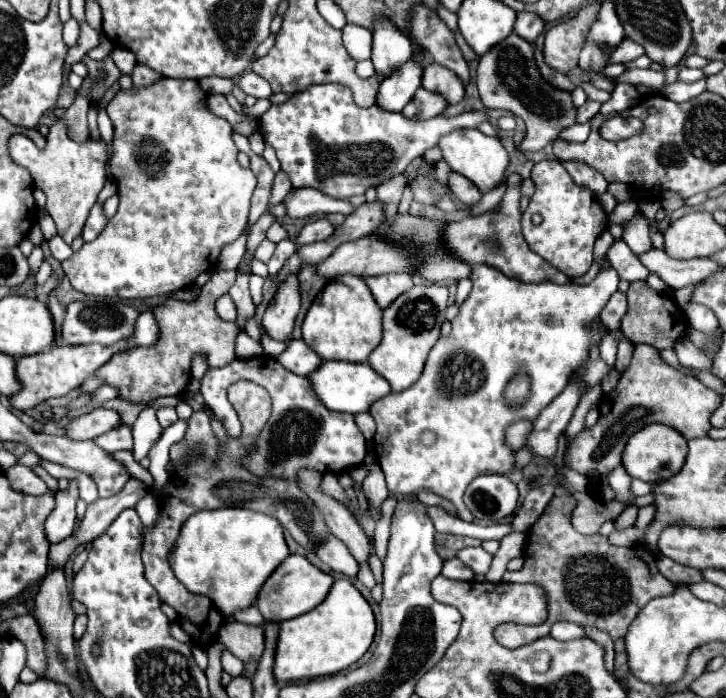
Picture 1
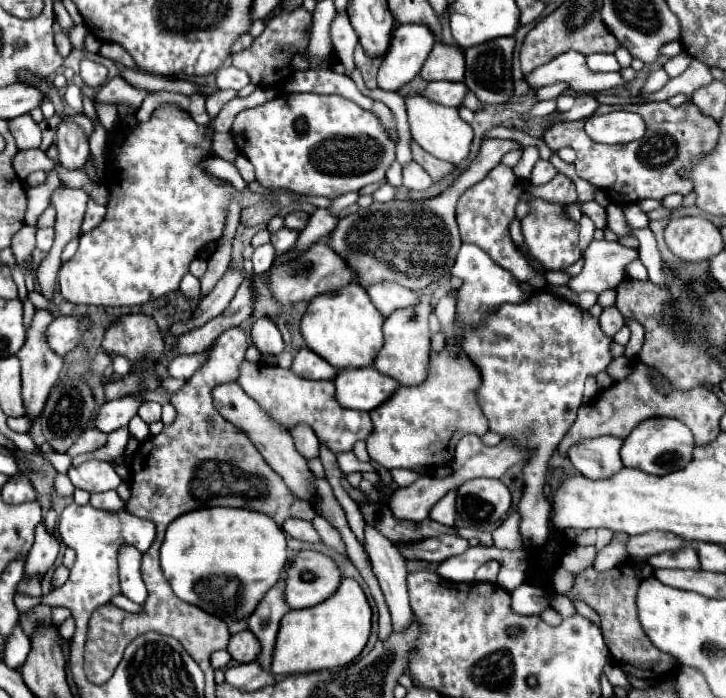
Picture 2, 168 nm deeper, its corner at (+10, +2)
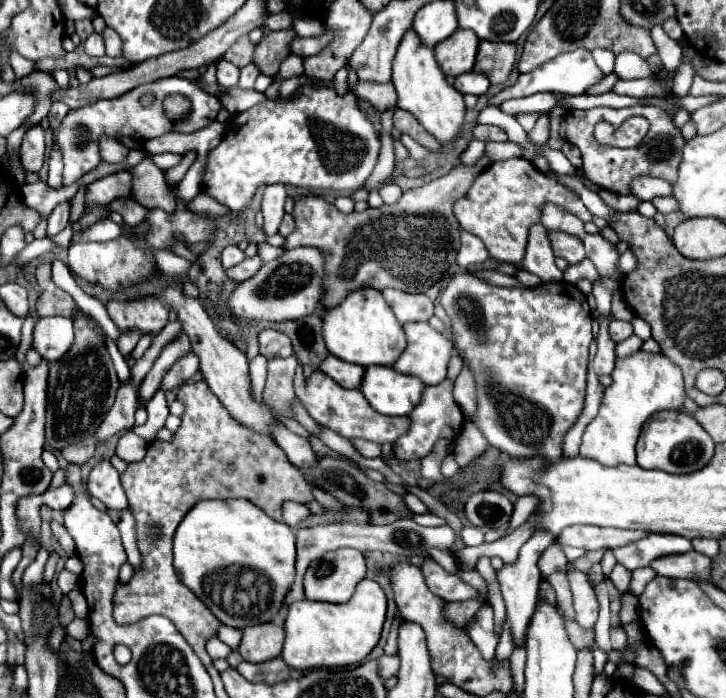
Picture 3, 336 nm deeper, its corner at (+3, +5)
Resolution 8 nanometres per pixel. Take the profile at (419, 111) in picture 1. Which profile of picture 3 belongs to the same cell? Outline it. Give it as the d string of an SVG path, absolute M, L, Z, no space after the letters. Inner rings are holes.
M465 72L455 78L455 88L461 94L481 96L489 90L489 78L485 78L485 74L481 74L481 72Z

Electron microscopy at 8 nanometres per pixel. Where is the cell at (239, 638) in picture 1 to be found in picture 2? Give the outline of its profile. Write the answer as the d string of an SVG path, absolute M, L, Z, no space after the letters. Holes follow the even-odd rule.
M246 629L246 631L240 631L240 633L232 635L226 649L232 655L232 659L236 659L238 663L250 663L260 653L260 643L252 635L252 631Z

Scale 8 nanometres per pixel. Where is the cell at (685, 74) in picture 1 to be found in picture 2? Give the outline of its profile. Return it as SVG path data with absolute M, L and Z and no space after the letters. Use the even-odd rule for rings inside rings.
M658 69L658 71L654 71L650 77L648 77L648 81L646 81L646 85L644 85L644 93L652 93L652 91L658 91L658 89L662 89L666 83L670 81L670 77L668 77L668 73L664 71L664 69Z

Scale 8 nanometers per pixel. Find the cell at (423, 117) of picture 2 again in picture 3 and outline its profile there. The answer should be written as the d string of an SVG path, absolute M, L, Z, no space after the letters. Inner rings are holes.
M407 30L395 60L393 60L393 84L397 90L397 106L411 112L423 126L427 132L431 132L441 144L449 142L455 138L455 134L459 132L463 118L465 118L465 104L463 104L463 94L457 92L445 78L441 66L435 60L433 48L425 48L423 42L419 42L417 32L415 30Z

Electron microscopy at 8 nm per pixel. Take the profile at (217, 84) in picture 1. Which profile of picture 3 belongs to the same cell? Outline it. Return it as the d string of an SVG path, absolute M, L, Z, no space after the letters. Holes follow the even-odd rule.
M105 28L103 32L101 32L101 36L103 36L103 40L105 40L105 48L107 48L107 56L121 56L123 52L121 52L121 38L119 38L119 34L113 30L113 28Z

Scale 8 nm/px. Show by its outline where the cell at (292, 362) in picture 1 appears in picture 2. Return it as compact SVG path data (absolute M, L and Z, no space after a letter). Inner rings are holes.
M302 347L290 365L290 371L298 377L306 377L306 379L332 379L338 369L334 369L330 363L326 363L320 355L316 355L314 351Z

